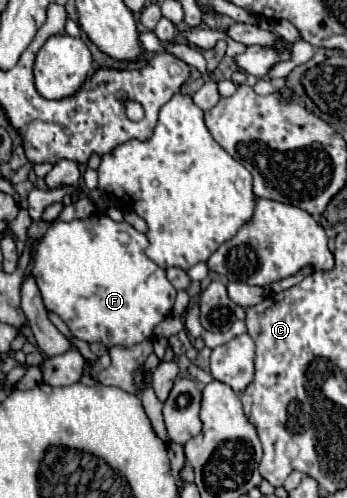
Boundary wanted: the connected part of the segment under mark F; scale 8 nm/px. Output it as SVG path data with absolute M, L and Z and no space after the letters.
M90 215L90 217L86 217L86 219L76 219L76 221L68 221L68 223L56 221L56 223L46 231L46 235L40 239L40 245L38 245L38 251L36 251L36 257L34 257L34 269L32 269L32 275L36 277L36 285L38 285L40 293L42 293L44 307L46 307L48 311L56 313L56 315L68 325L70 333L72 333L74 337L86 341L86 343L98 341L98 343L102 343L102 345L106 345L106 347L110 349L110 347L116 347L116 345L120 345L120 347L132 347L132 345L136 345L136 343L142 343L144 339L152 339L156 325L158 325L164 317L168 317L170 311L172 311L172 305L174 305L174 299L176 299L176 289L174 289L174 287L170 285L170 281L166 279L166 271L164 271L162 267L158 267L158 265L146 255L146 247L148 247L148 239L146 239L144 233L136 231L132 225L128 225L128 223L124 223L124 221L122 221L122 223L116 223L116 221L112 221L108 215Z

